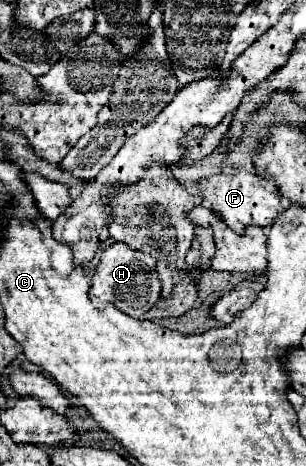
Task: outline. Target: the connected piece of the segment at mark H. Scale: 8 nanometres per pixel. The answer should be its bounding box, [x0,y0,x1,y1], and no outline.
[89,242,161,318]

